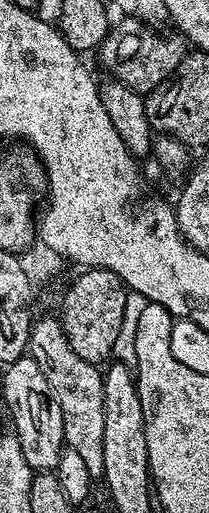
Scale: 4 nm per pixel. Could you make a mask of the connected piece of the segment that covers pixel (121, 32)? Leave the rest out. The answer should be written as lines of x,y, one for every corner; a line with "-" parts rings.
122,17
108,29
105,40
97,51
102,66
117,79
136,93
146,96
159,86
166,86
171,81
175,70
183,57
189,53
188,43
182,34
172,32
166,38
158,34
158,29
135,18

